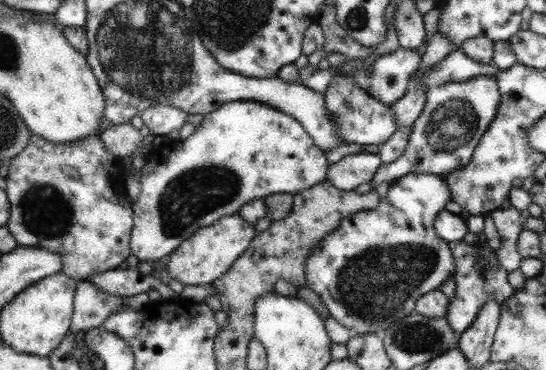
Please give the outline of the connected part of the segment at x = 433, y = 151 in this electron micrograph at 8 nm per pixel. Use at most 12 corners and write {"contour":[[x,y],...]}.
{"contour":[[495,75],[425,90],[402,156],[372,190],[472,161],[500,106]]}

